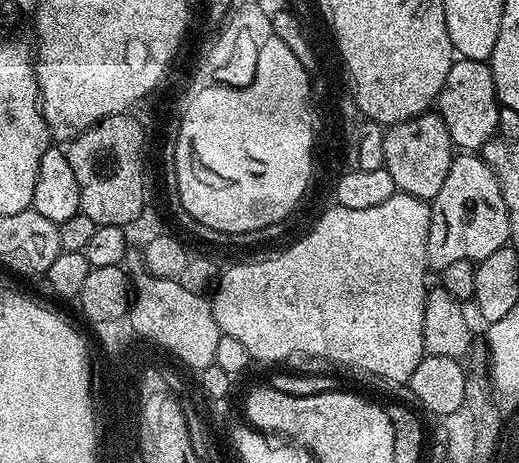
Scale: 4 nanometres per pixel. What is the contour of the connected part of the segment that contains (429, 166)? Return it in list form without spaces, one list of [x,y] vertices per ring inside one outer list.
[[[429,109],[423,115],[393,123],[384,133],[384,165],[394,177],[397,192],[430,201],[442,189],[454,158],[454,144],[442,117]]]

